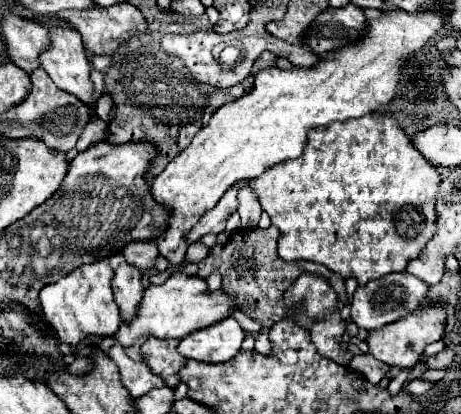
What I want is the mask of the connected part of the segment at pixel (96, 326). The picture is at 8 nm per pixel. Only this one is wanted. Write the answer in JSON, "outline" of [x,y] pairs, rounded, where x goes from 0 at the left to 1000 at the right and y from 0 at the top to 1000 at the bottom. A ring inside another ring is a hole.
{"outline":[[[221,621],[217,630],[200,640],[178,640],[174,650],[148,659],[139,674],[91,693],[87,732],[95,771],[113,785],[134,829],[165,838],[191,809],[247,809],[256,800],[260,751],[247,722],[247,703],[239,693],[243,664],[247,655],[234,635],[234,621]]]}

